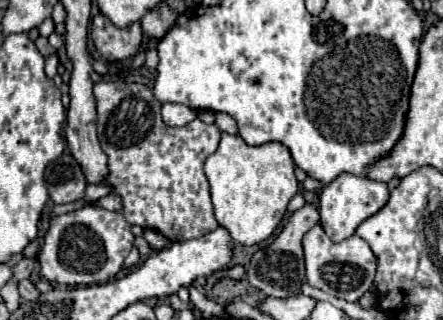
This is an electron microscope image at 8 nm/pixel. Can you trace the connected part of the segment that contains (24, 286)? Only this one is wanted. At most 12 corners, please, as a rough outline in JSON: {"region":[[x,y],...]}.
{"region":[[30,280],[18,282],[22,300],[36,300],[40,294]]}

